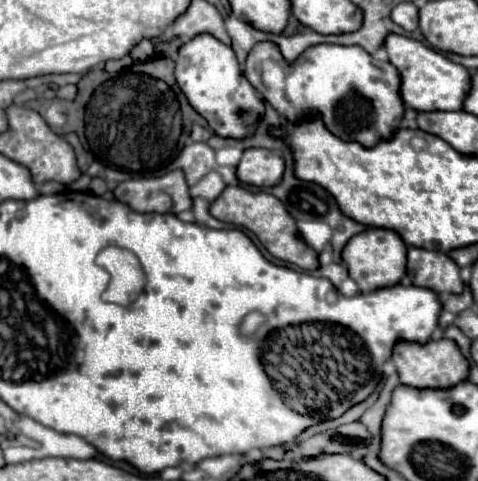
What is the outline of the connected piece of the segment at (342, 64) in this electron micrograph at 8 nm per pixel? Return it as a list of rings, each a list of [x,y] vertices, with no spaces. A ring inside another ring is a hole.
[[[257,42],[243,68],[251,86],[289,122],[301,120],[309,112],[319,112],[327,130],[341,140],[355,140],[375,146],[381,138],[391,138],[399,126],[405,104],[399,96],[399,72],[389,62],[373,64],[371,54],[361,46],[317,44],[307,48],[291,66],[277,44]]]

